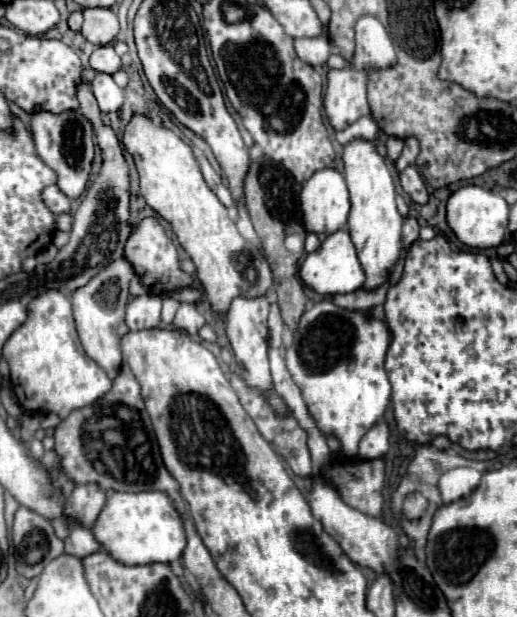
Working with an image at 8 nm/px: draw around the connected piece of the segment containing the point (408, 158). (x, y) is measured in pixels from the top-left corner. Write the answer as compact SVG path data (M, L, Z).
M406 138L406 140L404 140L404 150L402 150L400 158L396 160L396 172L400 172L400 170L404 170L406 166L414 164L416 158L418 158L418 152L420 152L418 140L416 140L416 138Z

